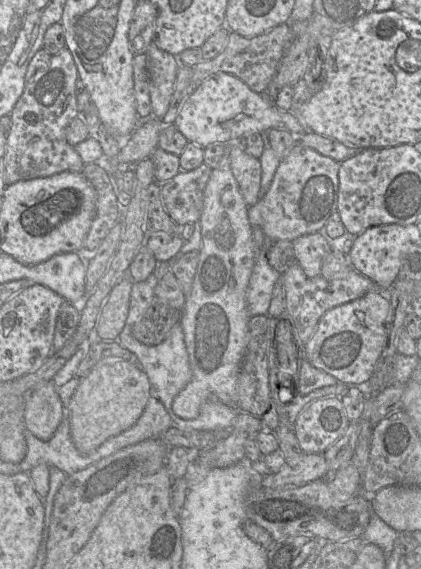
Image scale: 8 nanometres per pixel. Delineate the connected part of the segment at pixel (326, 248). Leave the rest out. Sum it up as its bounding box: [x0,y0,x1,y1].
[292,232,332,278]

